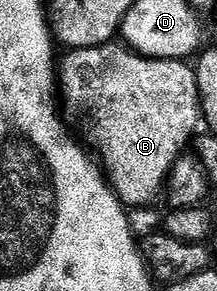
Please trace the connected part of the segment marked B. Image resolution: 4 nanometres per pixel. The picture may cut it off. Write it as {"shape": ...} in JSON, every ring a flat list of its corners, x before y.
{"shape":[[115,41,100,47,77,47,66,54,57,67,57,91,66,118,79,126,82,142,97,156,121,202,131,209,157,202,164,194,179,156,196,138,199,123,201,127,199,86,194,66,182,59,147,59]]}

